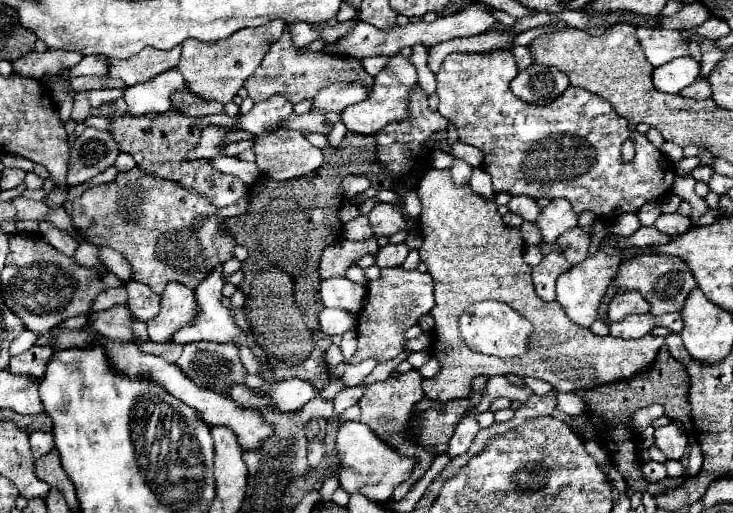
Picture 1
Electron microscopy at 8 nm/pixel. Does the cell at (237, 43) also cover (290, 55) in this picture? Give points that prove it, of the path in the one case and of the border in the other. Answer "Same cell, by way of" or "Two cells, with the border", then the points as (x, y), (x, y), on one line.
Two cells, with the border (243, 86), (245, 81), (258, 69), (270, 46), (273, 46), (274, 42), (281, 38), (282, 32), (288, 26)

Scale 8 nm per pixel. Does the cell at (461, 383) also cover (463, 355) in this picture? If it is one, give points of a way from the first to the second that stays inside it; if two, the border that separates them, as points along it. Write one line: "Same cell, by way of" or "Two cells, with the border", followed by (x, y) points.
Same cell, by way of (465, 369)

